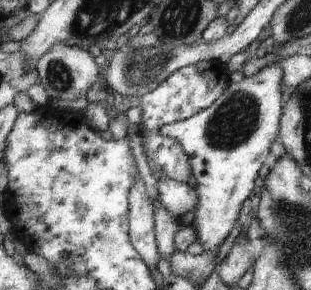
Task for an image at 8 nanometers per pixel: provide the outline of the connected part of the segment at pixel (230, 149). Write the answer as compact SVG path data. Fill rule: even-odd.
M275 59L275 61L271 61L265 69L261 69L257 75L253 75L253 77L244 77L241 79L240 82L237 83L230 83L229 87L225 89L223 93L213 102L213 105L209 105L209 107L203 109L203 111L199 111L196 115L193 115L183 121L175 122L172 124L164 124L160 126L160 131L165 134L169 135L181 144L183 151L187 154L189 165L191 165L193 179L195 179L196 185L193 186L195 189L195 193L197 193L197 207L194 210L194 229L198 233L198 240L201 243L201 247L203 247L203 253L207 253L207 251L217 251L219 253L220 247L225 242L225 239L229 237L231 230L233 229L234 223L241 217L241 205L243 205L245 199L252 198L257 191L258 184L259 184L259 171L261 171L261 166L264 165L267 161L271 159L271 145L273 141L277 139L280 128L280 117L282 114L282 90L281 86L283 84L283 67L279 65L279 59Z

